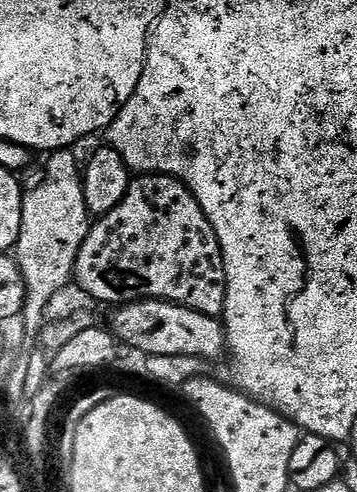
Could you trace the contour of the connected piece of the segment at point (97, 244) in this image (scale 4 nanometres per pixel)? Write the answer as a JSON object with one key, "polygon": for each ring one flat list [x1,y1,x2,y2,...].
{"polygon":[[137,174,129,181,127,194,123,194,123,202,115,206,106,216,98,216,92,221,86,241,83,242,82,248,78,252,71,267,71,276,76,285,81,287,88,296,95,302,101,300,105,304,120,306,129,303,135,303,136,300,166,300,167,303,175,303,179,306,189,307,191,310,199,311,203,315,220,317,225,310,227,302,227,278,225,277,225,263,223,262,223,250,219,246,219,238,199,202,191,194,191,190,174,176,163,176,160,174]]}

